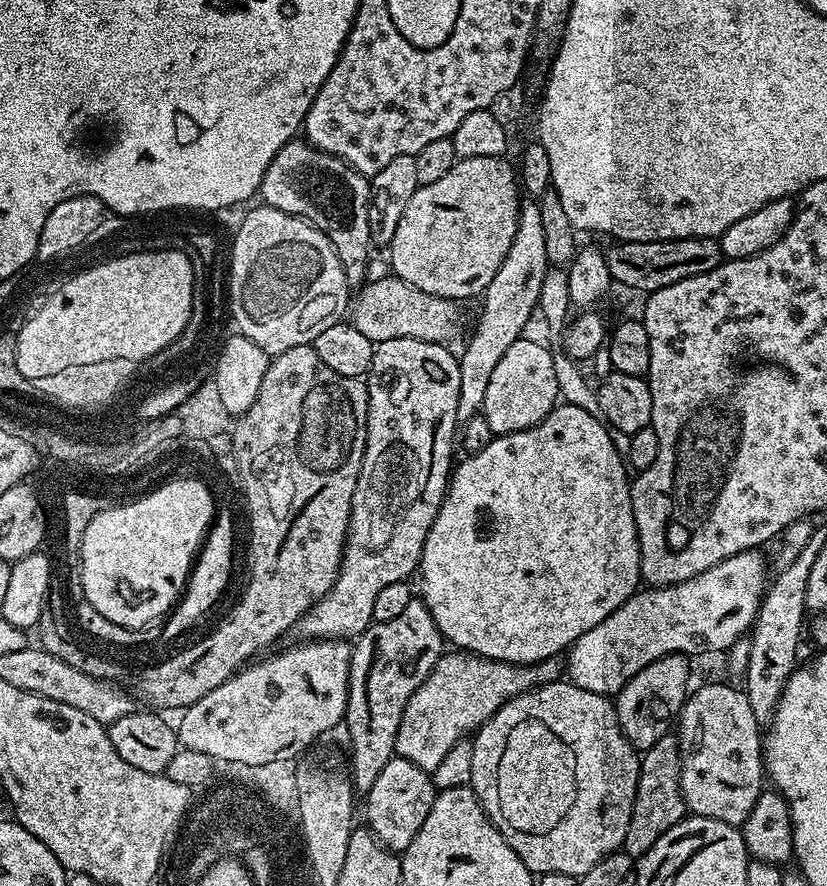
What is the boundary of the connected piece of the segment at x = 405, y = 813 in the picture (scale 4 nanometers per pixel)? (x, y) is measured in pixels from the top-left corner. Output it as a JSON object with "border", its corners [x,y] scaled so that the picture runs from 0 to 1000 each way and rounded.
{"border":[[[478,852],[457,874],[452,887],[443,896],[445,903],[445,927],[443,933],[453,941],[455,947],[473,962],[487,964],[491,955],[501,950],[501,941],[510,937],[510,928],[515,928],[515,919],[520,919],[520,910],[525,910],[528,893],[522,885],[519,872],[511,871],[501,860]]]}

